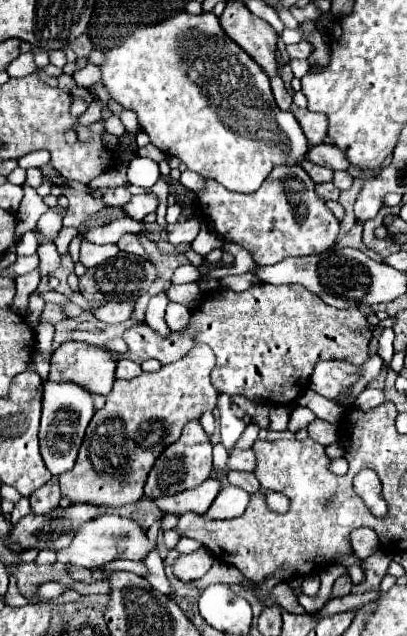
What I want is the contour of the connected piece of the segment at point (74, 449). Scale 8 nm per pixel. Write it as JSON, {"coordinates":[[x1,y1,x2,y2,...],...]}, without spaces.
{"coordinates":[[45,382,43,390,43,416,41,416,41,430,39,430,39,444,41,456,47,470,53,476,69,472,75,466,79,446,85,436,85,428,95,414,93,408,93,394,77,384,55,384]]}

